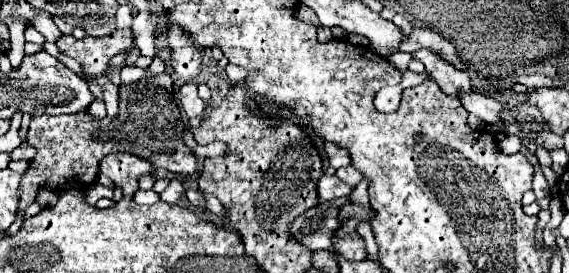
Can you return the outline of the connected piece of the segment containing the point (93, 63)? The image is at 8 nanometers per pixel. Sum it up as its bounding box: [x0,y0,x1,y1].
[55,30,133,80]

